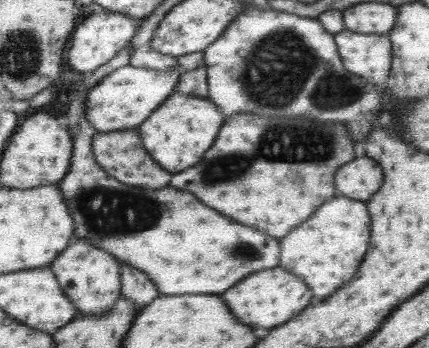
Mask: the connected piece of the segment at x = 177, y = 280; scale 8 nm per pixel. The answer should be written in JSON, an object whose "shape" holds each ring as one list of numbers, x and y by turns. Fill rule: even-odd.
{"shape":[[130,42,114,59,100,66,89,79,85,78,87,82,80,86,85,90,79,90,72,95,67,109,67,128,75,138,75,154,72,157,69,174,61,180,59,187,63,189,62,193,66,196,67,204,70,205,71,216,74,216,75,219,73,240,75,238,91,240,91,244,99,245,99,249,110,252,120,263,131,264,131,266,151,274,151,280,157,282,157,288,163,294,219,294,251,272,277,266,279,244,275,238,269,238,253,228,241,226,241,224,217,214,215,210,203,206,189,192,181,192,181,190,173,190,173,188,145,190,145,188,131,188,127,184,121,184,119,180,110,176,96,160,92,141,98,130,91,125,90,117,87,117,87,97,109,73,129,66,135,51]]}

